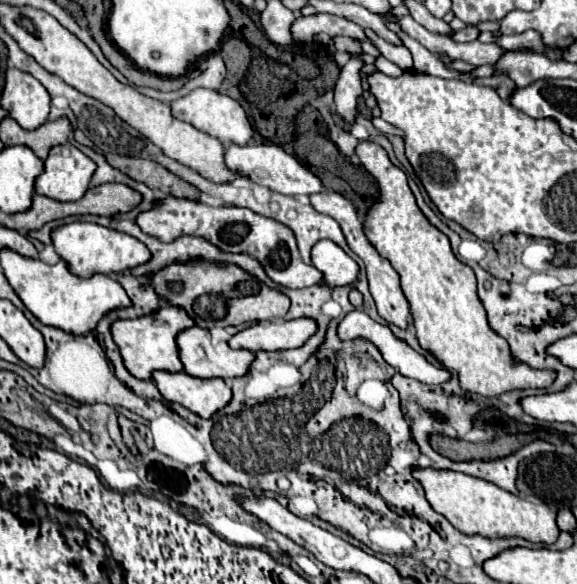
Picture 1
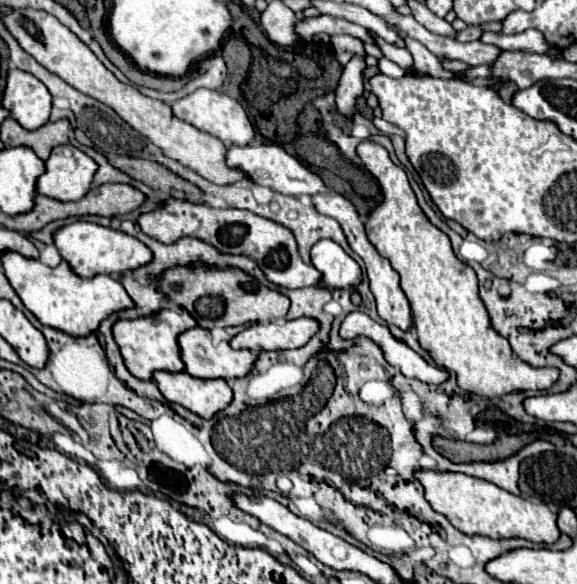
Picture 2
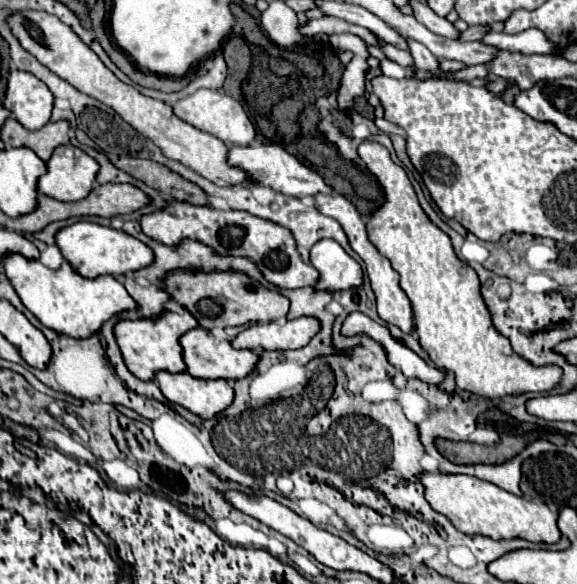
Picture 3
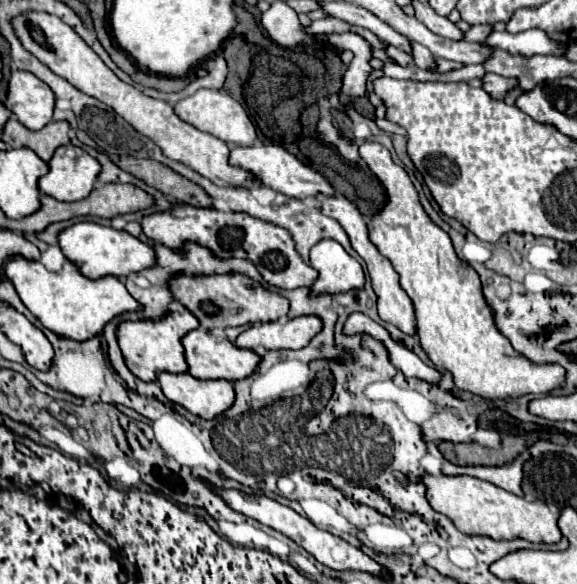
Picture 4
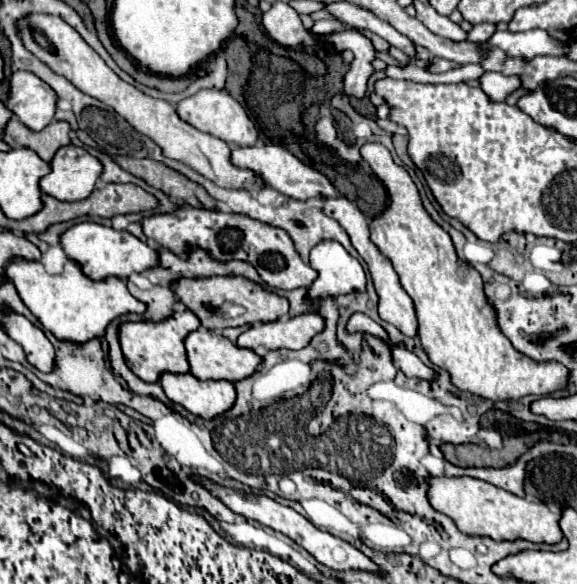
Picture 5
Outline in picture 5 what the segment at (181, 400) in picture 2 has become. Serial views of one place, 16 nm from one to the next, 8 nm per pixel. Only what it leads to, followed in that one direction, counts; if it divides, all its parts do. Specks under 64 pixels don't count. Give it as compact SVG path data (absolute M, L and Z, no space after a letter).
M162 374L160 384L166 396L186 408L190 414L204 420L212 420L218 414L230 410L236 402L236 390L232 382L208 380L202 382L192 374Z

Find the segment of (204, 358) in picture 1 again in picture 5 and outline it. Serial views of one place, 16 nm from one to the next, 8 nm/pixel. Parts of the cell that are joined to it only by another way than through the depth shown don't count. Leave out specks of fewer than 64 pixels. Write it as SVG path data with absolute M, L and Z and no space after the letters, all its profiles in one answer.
M198 328L192 332L186 340L186 352L188 352L188 362L190 362L190 374L194 374L200 380L228 380L228 382L238 382L256 372L260 366L262 358L248 348L238 348L234 342L230 342L224 336L216 336L206 328Z

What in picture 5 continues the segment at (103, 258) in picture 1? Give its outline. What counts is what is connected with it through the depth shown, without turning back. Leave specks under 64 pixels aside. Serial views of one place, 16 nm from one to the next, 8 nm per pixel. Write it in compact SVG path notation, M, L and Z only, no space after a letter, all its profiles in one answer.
M80 222L72 228L68 228L62 234L62 248L66 250L68 258L76 260L82 266L82 272L86 276L90 276L92 280L106 280L110 276L114 278L122 278L126 280L130 274L134 272L144 272L148 268L156 268L158 262L158 252L138 240L136 236L132 236L130 232L118 232L110 226L102 226L102 224L94 224L94 222Z

